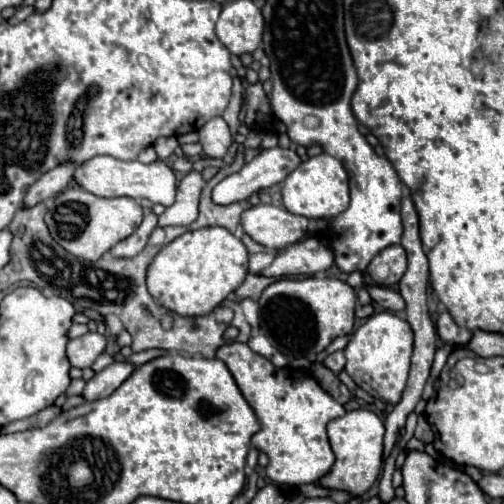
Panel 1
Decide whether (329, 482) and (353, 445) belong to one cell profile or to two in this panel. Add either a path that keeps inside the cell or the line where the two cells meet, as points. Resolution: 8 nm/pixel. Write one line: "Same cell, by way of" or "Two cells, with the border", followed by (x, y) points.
Same cell, by way of (345, 467)

